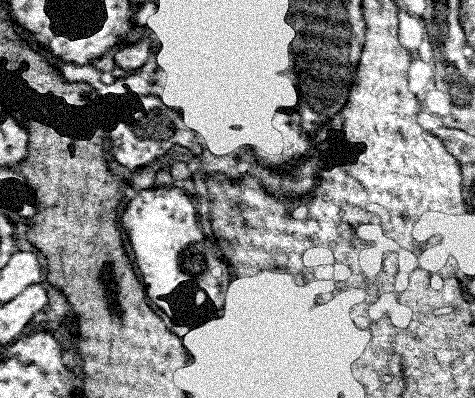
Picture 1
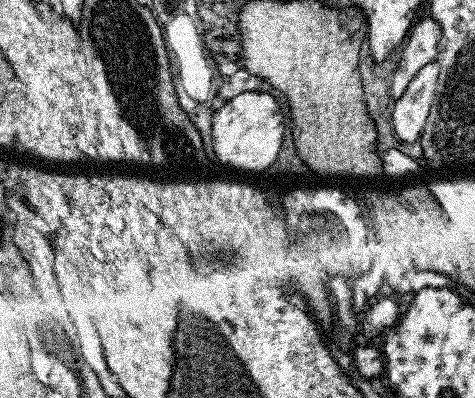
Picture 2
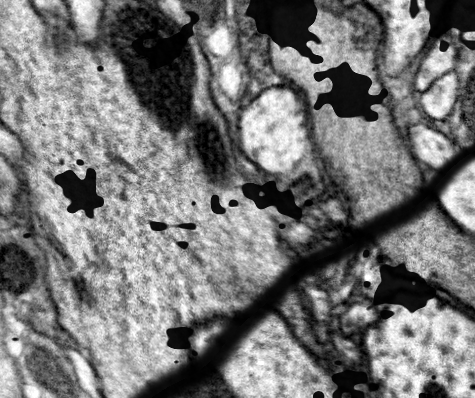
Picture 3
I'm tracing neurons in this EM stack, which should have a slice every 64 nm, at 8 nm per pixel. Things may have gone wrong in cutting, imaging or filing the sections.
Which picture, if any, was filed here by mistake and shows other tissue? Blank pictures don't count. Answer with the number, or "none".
none

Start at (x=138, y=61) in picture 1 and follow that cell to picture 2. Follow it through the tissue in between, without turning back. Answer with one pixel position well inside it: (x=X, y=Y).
(x=440, y=345)

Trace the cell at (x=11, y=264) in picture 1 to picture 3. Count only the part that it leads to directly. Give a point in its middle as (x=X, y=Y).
(x=437, y=102)

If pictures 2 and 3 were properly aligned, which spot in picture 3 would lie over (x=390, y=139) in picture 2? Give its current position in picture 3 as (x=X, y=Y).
(x=421, y=121)

